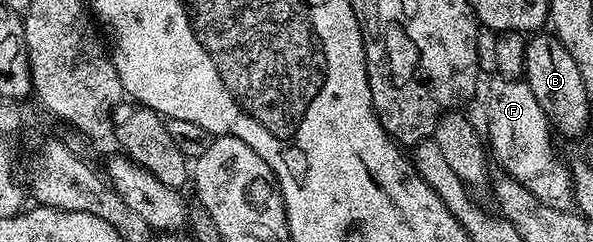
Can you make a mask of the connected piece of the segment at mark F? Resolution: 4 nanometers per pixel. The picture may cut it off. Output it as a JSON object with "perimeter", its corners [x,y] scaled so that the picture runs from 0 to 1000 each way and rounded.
{"perimeter":[[[880,322],[830,335],[828,364],[821,376],[821,541],[818,525],[818,558],[825,579],[833,669],[836,657],[841,669],[840,686],[855,719],[863,723],[885,781],[892,781],[899,814],[906,814],[914,839],[941,872],[965,868],[970,785],[963,760],[961,686],[943,661],[943,640],[936,628],[936,591],[929,579],[929,558],[933,562],[929,504],[922,496],[922,475],[912,450],[912,434],[906,434],[906,401],[899,401],[899,368],[892,368],[892,351]]]}

